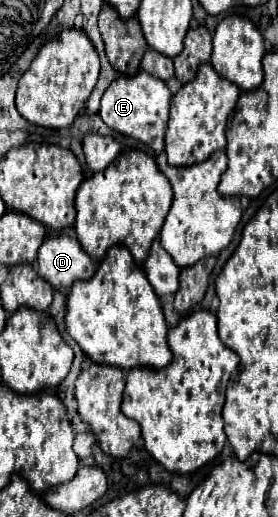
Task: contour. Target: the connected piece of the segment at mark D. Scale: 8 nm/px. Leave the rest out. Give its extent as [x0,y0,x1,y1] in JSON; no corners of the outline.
[37,236,97,292]

